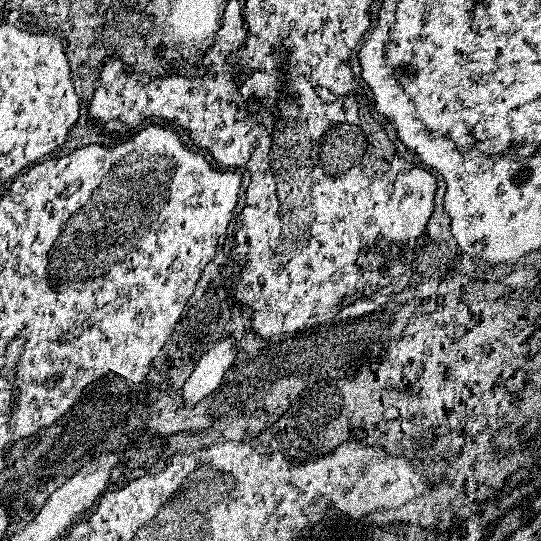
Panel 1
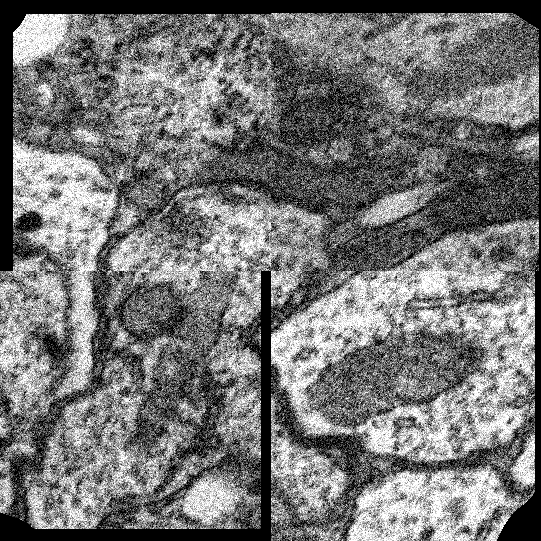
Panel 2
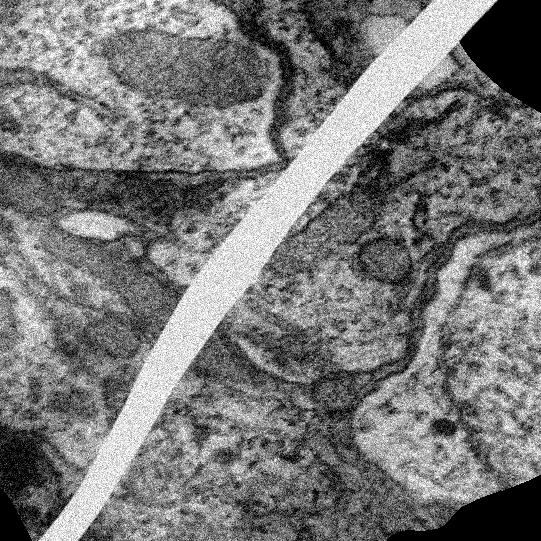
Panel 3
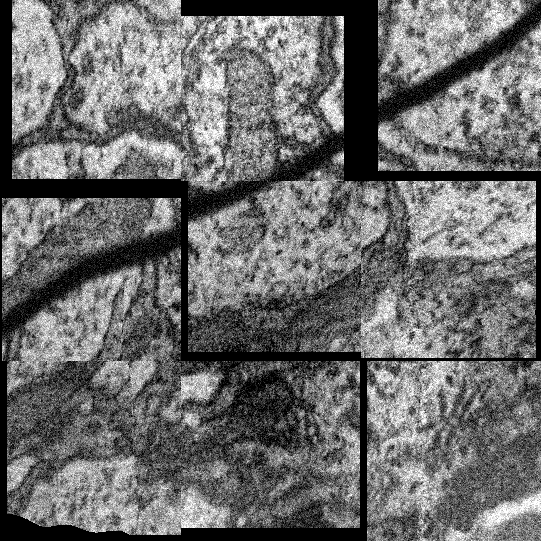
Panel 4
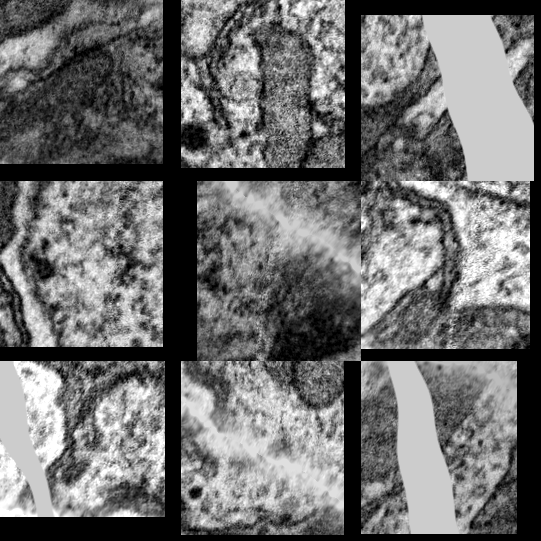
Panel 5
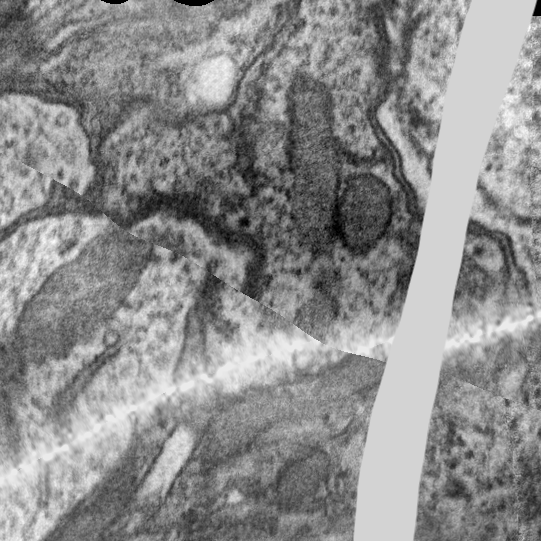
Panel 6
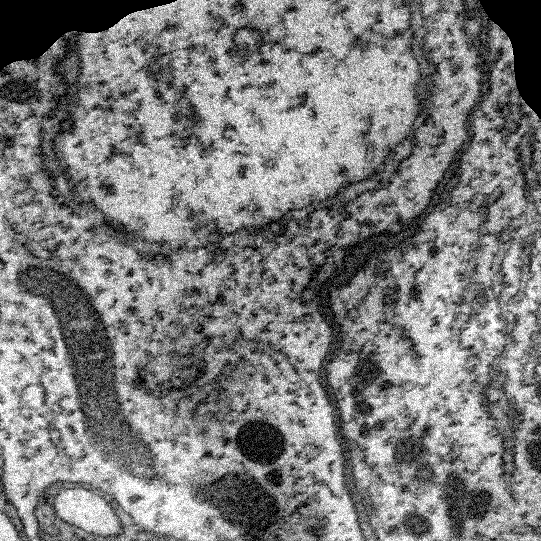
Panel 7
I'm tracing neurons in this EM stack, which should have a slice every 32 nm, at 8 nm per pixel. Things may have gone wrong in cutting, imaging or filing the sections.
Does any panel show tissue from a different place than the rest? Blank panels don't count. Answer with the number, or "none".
7

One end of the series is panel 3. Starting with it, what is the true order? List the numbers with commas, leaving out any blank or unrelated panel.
3, 1, 2, 6, 4, 5

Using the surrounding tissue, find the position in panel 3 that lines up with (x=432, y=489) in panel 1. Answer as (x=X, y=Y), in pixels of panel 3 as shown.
(x=121, y=498)

